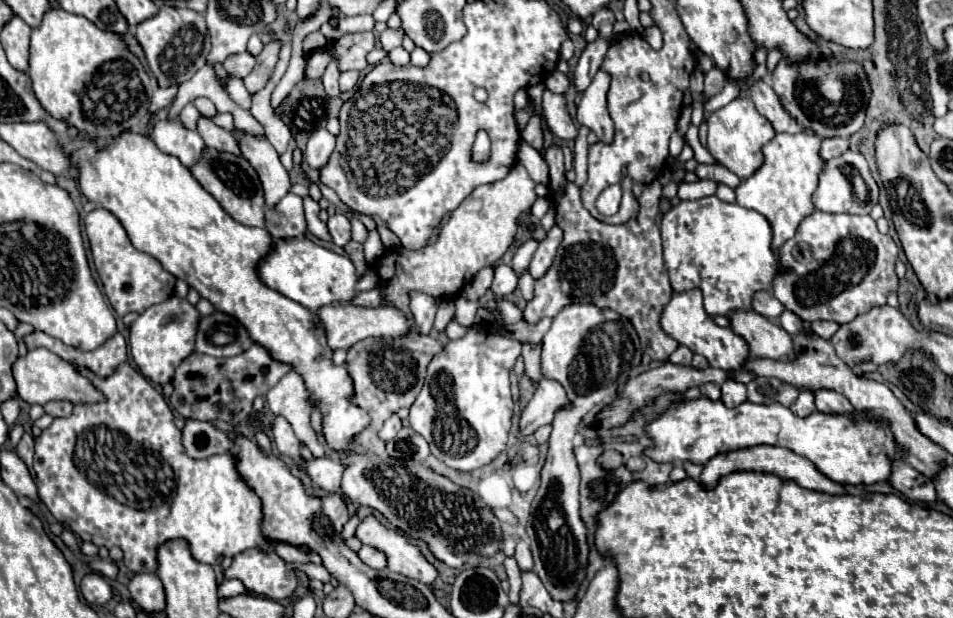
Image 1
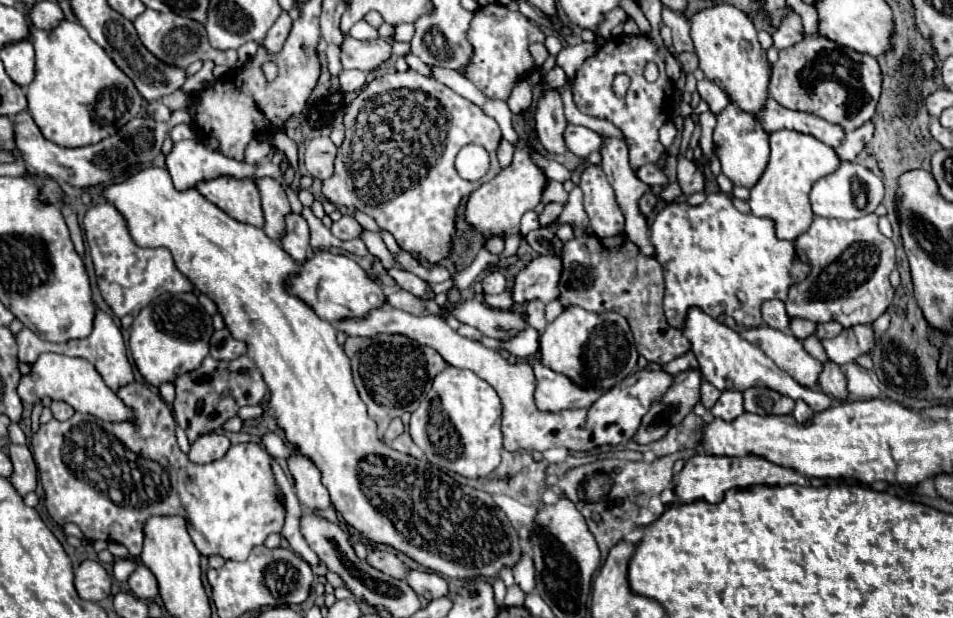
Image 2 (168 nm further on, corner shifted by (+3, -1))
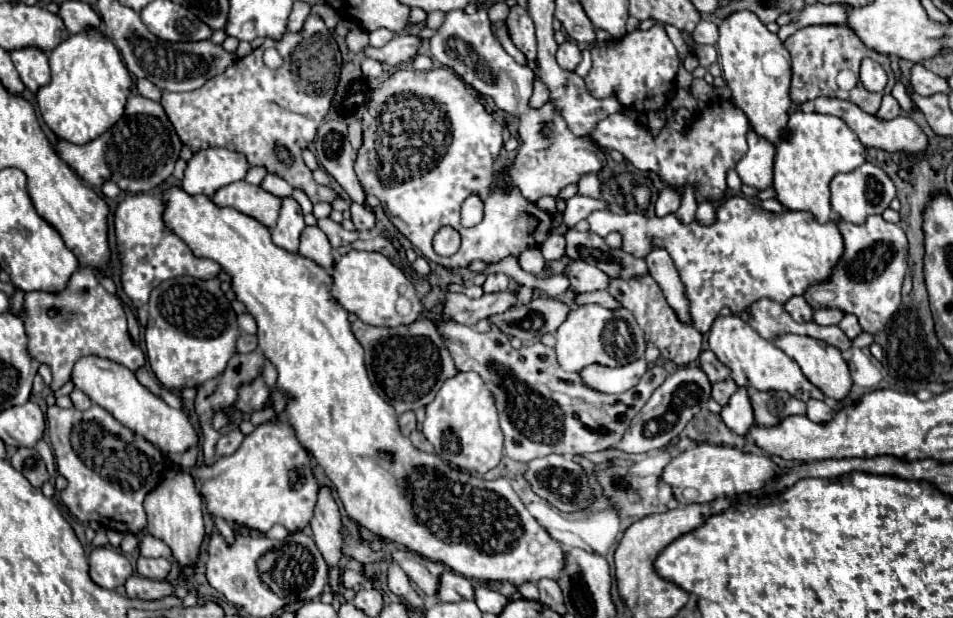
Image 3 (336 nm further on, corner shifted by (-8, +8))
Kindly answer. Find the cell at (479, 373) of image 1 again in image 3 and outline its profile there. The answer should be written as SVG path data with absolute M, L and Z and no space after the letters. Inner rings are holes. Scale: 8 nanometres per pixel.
M459 372L441 386L435 400L427 404L427 418L421 430L435 446L435 454L459 468L485 474L501 462L503 430L499 430L495 396L475 372Z

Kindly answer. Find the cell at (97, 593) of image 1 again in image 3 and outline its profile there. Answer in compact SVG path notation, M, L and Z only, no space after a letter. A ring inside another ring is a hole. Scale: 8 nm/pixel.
M95 548L89 554L89 576L101 588L115 590L131 576L131 564L115 548Z

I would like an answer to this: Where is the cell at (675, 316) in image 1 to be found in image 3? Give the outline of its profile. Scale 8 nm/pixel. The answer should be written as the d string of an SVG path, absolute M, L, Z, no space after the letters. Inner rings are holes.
M717 316L709 330L709 348L713 346L713 354L731 370L731 378L737 386L753 386L757 390L785 390L799 400L825 400L823 392L813 386L801 372L799 364L791 360L783 350L779 350L773 342L759 336L745 320L739 316Z

